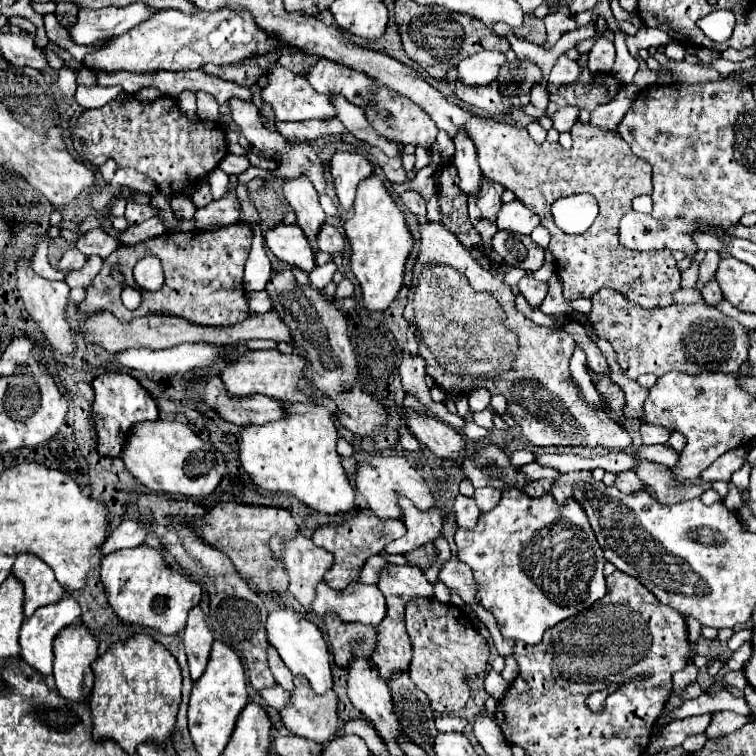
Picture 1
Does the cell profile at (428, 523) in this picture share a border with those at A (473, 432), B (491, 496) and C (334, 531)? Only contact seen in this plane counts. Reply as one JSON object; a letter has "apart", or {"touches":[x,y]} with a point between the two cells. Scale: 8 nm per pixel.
{"A":"apart","B":"apart","C":{"touches":[397,538]}}

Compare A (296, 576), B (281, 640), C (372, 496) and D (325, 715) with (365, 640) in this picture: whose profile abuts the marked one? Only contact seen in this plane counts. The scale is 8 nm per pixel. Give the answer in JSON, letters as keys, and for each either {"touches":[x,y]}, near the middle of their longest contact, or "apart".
{"A":"apart","B":{"touches":[329,650]},"C":"apart","D":"apart"}

